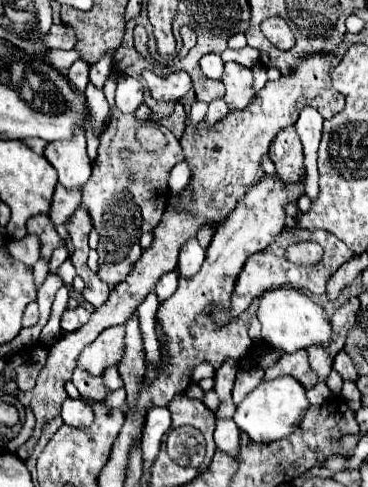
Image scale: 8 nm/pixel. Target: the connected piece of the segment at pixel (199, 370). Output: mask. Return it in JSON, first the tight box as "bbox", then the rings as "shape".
{"bbox":[191,362,215,383],"shape":[[[203,362],[193,370],[191,381],[193,383],[199,383],[199,381],[202,380],[203,378],[213,377],[214,373],[215,373],[215,369],[213,369],[211,364],[207,362]]]}

